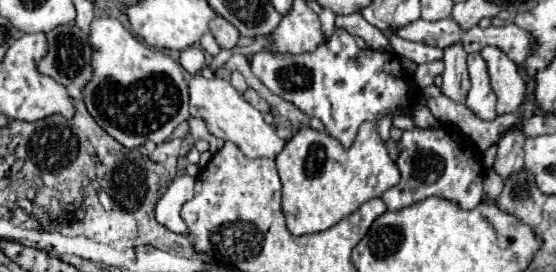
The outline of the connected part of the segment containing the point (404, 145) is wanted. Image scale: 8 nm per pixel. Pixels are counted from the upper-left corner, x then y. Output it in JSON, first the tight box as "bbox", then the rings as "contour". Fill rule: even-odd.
{"bbox":[382,126,484,210],"contour":[[[446,126],[404,130],[398,142],[400,154],[396,158],[396,166],[400,170],[400,182],[382,194],[386,208],[400,210],[420,200],[426,200],[428,196],[442,196],[446,200],[454,200],[466,210],[476,208],[484,196],[482,192],[484,168],[480,152],[476,154],[476,150],[470,144],[460,140],[462,136],[458,136],[458,132]]]}

